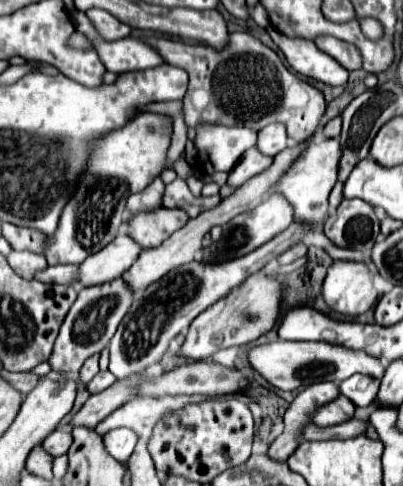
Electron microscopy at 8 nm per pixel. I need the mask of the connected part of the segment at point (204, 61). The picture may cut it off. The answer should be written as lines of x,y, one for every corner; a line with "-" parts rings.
233,32
229,48
221,52
213,52
213,48
205,44
185,44
181,40
169,40
169,38
147,38
145,42
157,50
163,62
171,66
179,66
189,74
189,90
183,98
183,118
187,126
193,128
199,122
213,122
213,124
247,126
253,130
261,130
267,124
281,122
287,126
289,138
295,140
295,144
307,142
321,130
321,118
327,108
323,92
319,92
305,80
291,74
281,62
281,58
271,48
267,48
263,42
253,38
249,32

